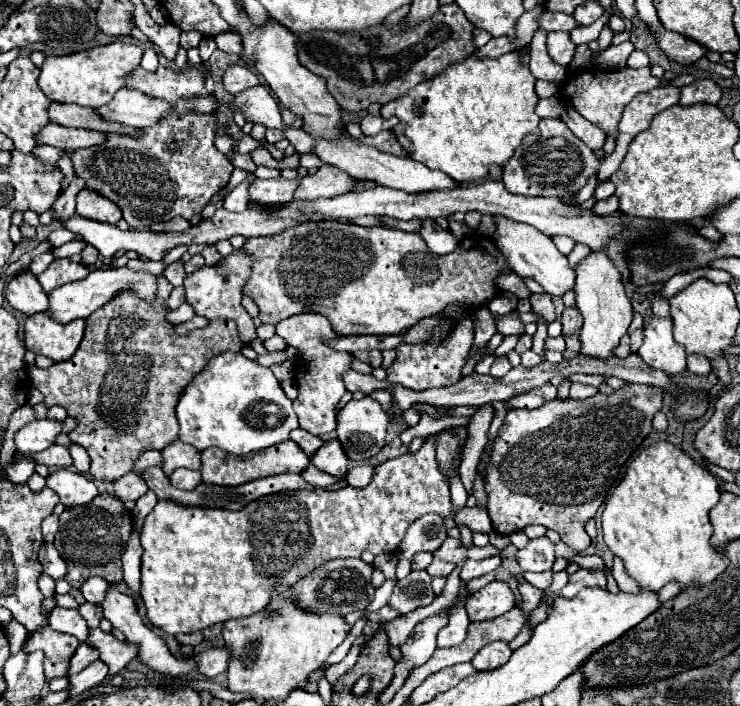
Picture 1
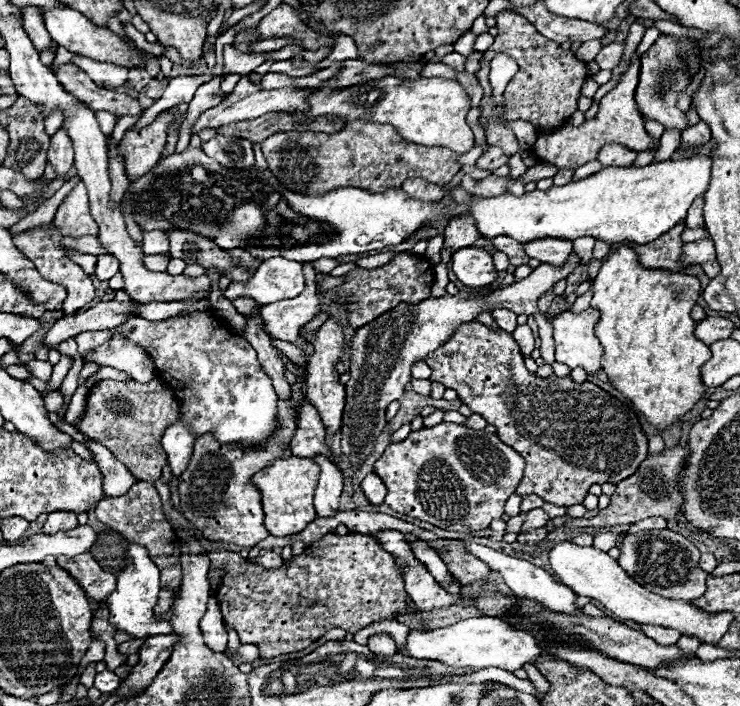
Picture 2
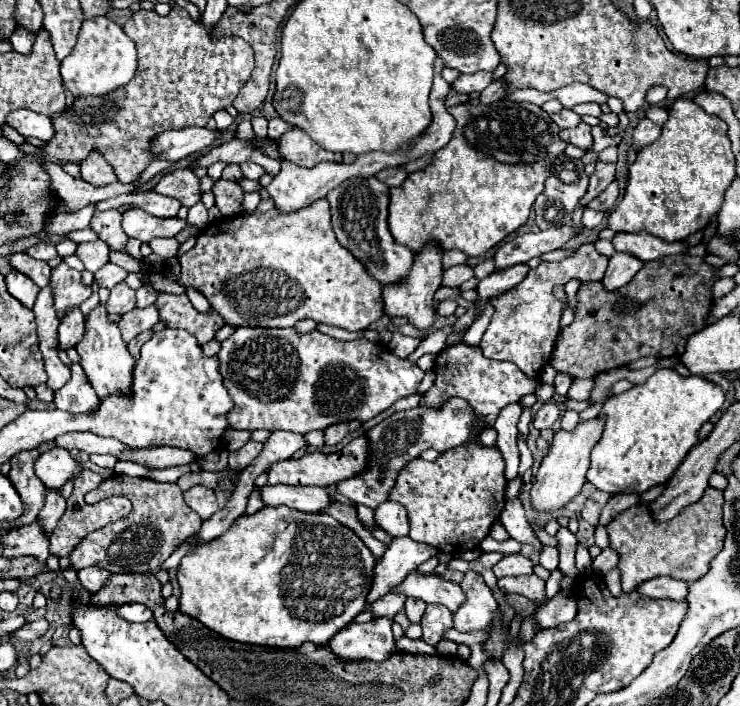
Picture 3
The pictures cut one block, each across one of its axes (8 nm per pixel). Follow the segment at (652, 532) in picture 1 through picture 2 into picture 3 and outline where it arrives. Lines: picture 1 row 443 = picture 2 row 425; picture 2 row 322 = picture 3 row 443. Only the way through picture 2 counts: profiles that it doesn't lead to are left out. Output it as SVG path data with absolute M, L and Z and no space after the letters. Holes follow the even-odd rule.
M658 370L644 384L624 394L612 396L604 406L606 426L602 438L592 448L592 464L586 480L602 492L644 494L664 484L690 448L698 442L698 430L724 404L720 386L702 376L680 376L676 370Z

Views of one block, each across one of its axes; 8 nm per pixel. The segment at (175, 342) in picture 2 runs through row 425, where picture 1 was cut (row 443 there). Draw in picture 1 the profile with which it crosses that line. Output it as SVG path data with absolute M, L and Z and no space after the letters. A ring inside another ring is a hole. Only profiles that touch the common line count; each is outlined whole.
M222 352L208 360L206 368L198 372L180 394L176 418L182 442L198 450L216 446L234 456L280 444L288 440L290 430L298 428L292 400L286 398L272 370L248 360L240 352Z

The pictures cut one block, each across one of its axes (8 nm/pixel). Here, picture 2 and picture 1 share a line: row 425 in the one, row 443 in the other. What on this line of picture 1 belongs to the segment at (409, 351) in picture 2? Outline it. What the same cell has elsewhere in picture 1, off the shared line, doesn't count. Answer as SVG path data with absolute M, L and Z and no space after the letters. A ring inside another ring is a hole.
M364 396L360 400L350 400L338 414L336 436L344 446L350 460L368 462L384 448L388 428L388 416L382 406Z

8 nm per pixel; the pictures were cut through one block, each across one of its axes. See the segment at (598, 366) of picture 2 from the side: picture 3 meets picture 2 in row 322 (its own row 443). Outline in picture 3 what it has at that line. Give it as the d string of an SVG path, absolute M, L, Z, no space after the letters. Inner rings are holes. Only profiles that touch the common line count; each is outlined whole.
M596 416L588 422L580 422L574 430L558 430L554 434L552 446L548 450L548 454L544 456L538 476L532 484L532 504L536 514L552 514L556 508L566 506L584 486L586 482L586 472L590 466L590 450L596 446L596 442L602 436L602 428L604 428L604 418Z

